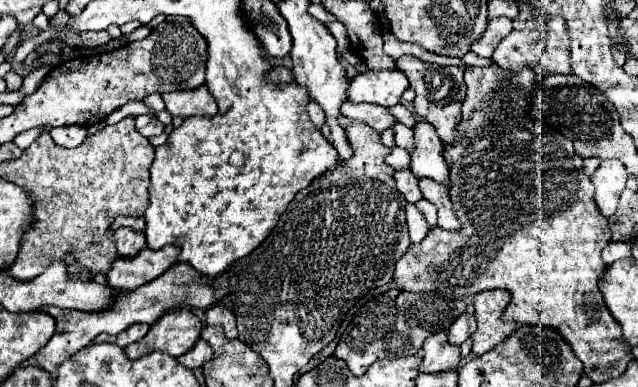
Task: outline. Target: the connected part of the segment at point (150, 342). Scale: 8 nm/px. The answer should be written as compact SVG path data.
M188 308L172 310L154 322L150 326L150 332L140 342L126 346L124 352L130 360L136 360L152 350L162 350L178 358L180 354L186 354L194 348L194 344L200 340L200 332L202 322L196 314L192 314Z

